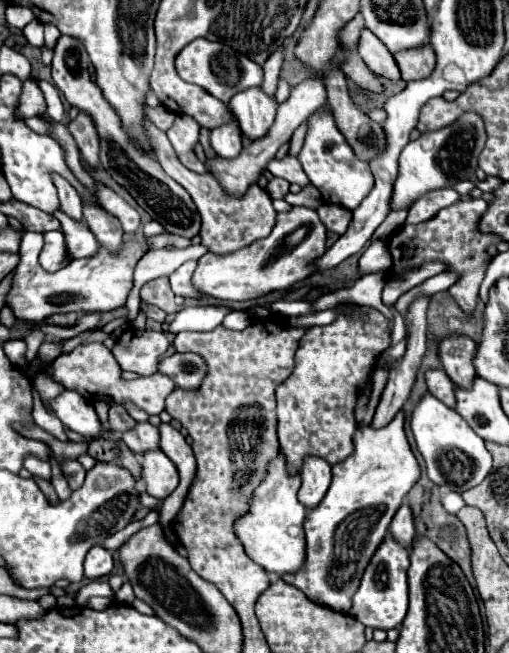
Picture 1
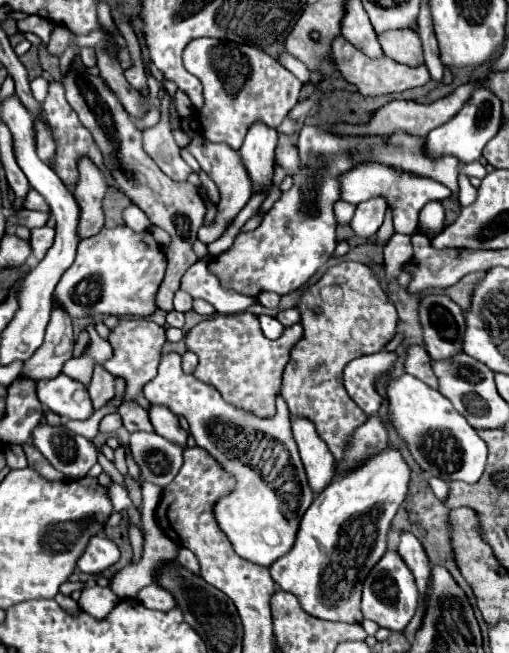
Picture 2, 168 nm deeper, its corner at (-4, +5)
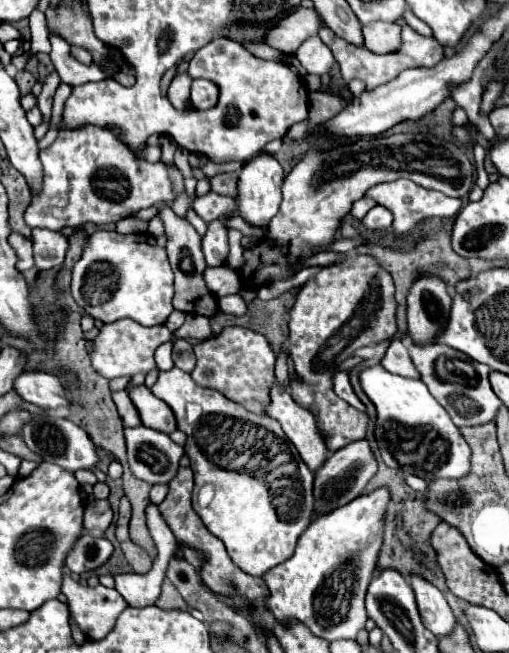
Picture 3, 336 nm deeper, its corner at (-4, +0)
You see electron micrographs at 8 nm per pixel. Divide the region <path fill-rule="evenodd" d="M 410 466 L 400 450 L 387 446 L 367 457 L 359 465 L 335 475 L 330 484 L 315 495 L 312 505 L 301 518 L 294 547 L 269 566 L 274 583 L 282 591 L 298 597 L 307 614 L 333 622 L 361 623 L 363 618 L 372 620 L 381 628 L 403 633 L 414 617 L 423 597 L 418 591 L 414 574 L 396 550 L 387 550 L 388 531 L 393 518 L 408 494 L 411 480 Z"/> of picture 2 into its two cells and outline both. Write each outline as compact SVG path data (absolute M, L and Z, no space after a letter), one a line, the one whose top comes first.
M387 446L380 452L367 457L359 465L346 472L335 475L330 484L315 495L312 505L301 518L294 547L282 558L269 566L274 583L282 591L298 597L300 606L307 614L333 622L361 623L361 596L363 583L370 570L387 551L388 531L393 518L408 494L411 480L410 466L402 457L400 450Z
M388 549L364 580L361 596L363 618L376 622L381 628L403 633L422 602L423 597L410 567L398 551Z

